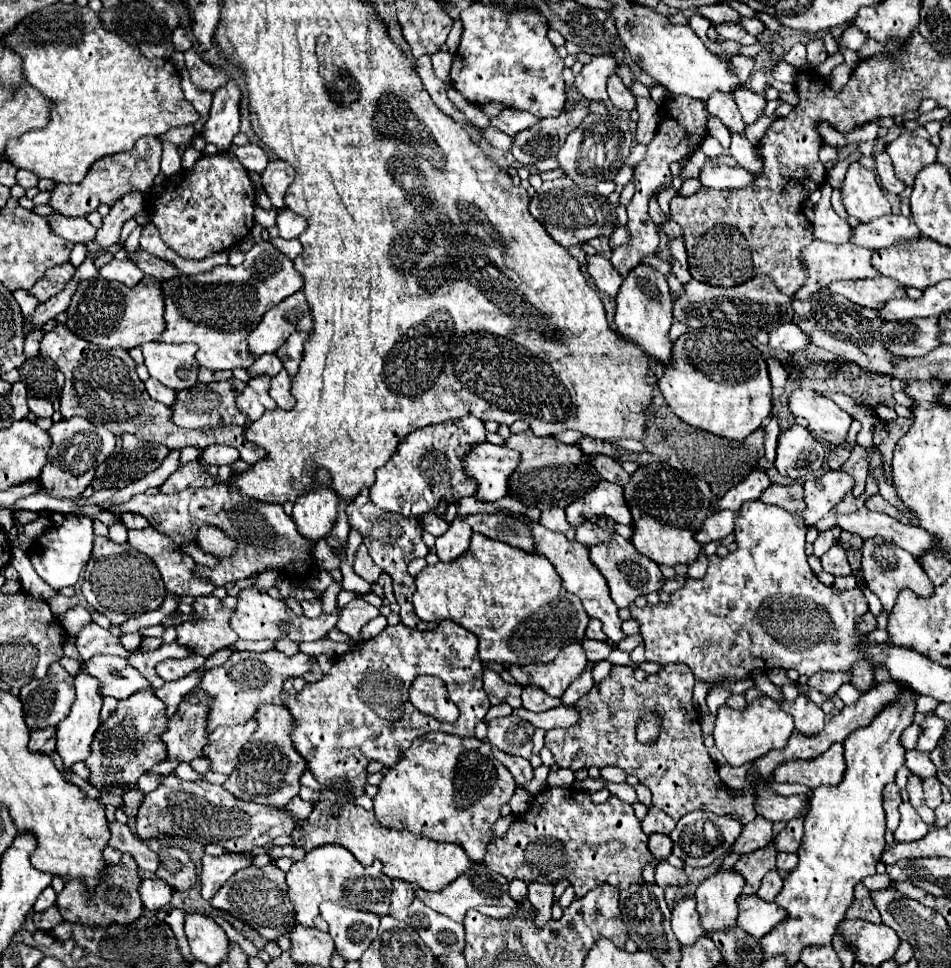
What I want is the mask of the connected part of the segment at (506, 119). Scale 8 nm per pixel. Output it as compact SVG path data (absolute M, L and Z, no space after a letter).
M502 110L500 116L492 118L492 126L496 126L498 130L506 132L506 134L518 134L526 128L532 128L532 124L536 124L538 118L532 116L530 112L520 112L520 110Z

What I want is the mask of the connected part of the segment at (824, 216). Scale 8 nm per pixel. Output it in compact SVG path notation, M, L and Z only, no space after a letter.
M830 185L821 187L821 199L816 206L816 218L812 222L814 226L814 238L828 242L828 244L844 244L850 240L852 228L844 218L840 218L831 205L831 195L833 188Z

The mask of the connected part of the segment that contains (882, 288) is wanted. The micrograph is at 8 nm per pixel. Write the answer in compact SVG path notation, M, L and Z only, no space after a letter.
M880 276L878 280L846 280L832 282L828 290L848 298L850 302L864 308L882 308L892 298L904 298L904 286L892 278Z

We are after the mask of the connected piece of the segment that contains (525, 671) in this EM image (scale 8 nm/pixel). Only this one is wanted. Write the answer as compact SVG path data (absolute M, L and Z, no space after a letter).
M570 644L568 648L562 648L556 660L550 664L530 664L530 666L516 666L516 664L504 664L504 668L512 674L516 684L520 686L538 686L548 696L560 698L566 688L584 672L586 668L586 654L582 650L582 644Z

